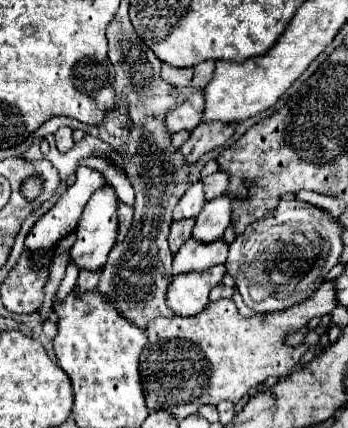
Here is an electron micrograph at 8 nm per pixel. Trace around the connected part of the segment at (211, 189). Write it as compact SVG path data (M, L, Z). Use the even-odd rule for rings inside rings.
M216 172L216 174L206 176L202 182L204 182L204 198L214 200L216 196L220 196L224 192L224 188L228 184L228 176L222 172Z

